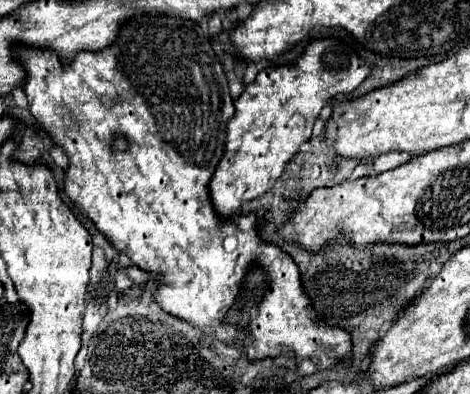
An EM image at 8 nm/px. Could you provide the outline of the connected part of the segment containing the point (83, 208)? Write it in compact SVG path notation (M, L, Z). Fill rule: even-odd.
M140 16L140 22L138 22L138 24L130 22L130 24L122 26L120 36L118 36L118 40L116 40L112 46L108 46L108 48L106 48L106 50L102 50L102 52L80 52L80 54L72 60L72 64L68 64L68 66L62 66L62 62L60 62L58 54L56 54L56 52L50 52L50 50L18 48L18 50L16 50L16 54L18 54L18 58L20 58L22 66L24 66L24 68L26 68L26 72L28 72L28 76L26 76L26 84L24 84L24 92L26 92L26 96L28 96L32 116L40 122L40 126L42 126L46 132L50 132L50 134L52 134L52 140L54 140L54 142L56 142L56 144L58 144L58 146L68 154L68 158L70 158L70 168L68 168L68 172L66 172L64 192L66 192L66 194L68 194L68 198L74 202L74 208L76 208L82 216L86 216L86 218L96 226L96 230L98 230L98 232L102 232L102 234L106 236L106 240L112 244L112 248L114 248L114 250L118 250L118 252L126 254L134 266L138 266L140 270L144 270L144 272L152 274L152 276L154 276L154 280L156 280L158 284L162 284L162 286L164 286L164 288L158 288L158 290L154 292L154 300L158 302L158 306L160 306L162 310L166 310L168 314L174 314L174 316L178 316L178 318L186 320L188 324L192 324L192 326L200 328L204 334L208 334L208 336L212 336L212 338L216 338L216 340L220 340L220 342L224 342L224 344L228 344L228 346L230 346L230 344L238 344L238 346L242 346L242 350L244 350L244 354L248 356L248 360L250 360L250 362L264 360L264 358L278 358L278 356L292 358L292 360L296 362L296 374L298 374L298 376L310 376L310 374L314 374L314 372L318 372L318 370L334 368L338 362L352 360L352 338L350 338L350 332L348 332L348 330L344 330L344 328L338 328L338 326L330 326L328 322L324 322L324 320L316 314L316 310L314 310L314 306L312 306L312 302L310 302L308 294L304 292L304 286L302 286L302 280L300 280L300 270L298 270L298 266L292 262L292 258L290 258L284 250L280 250L280 248L278 248L278 246L274 246L274 244L264 242L264 240L258 236L256 216L254 216L254 214L248 214L248 216L246 216L246 220L248 220L248 222L246 222L246 224L240 224L240 222L236 222L234 218L226 218L226 220L222 220L222 218L216 214L216 210L214 210L214 204L212 204L212 198L210 198L210 188L208 188L208 184L210 184L212 174L214 174L214 170L216 170L216 166L218 166L218 162L220 162L220 158L222 158L222 154L224 154L224 144L226 144L226 124L228 124L228 120L230 120L230 118L232 118L232 114L234 114L234 102L232 102L230 92L228 92L228 80L226 80L226 72L224 72L224 68L222 68L222 62L220 62L220 68L218 68L218 56L214 54L214 48L212 48L212 42L210 42L210 38L208 38L208 32L204 32L204 36L202 36L202 28L200 28L200 24L190 22L190 20L184 20L184 18L180 20L180 18L166 18L166 16L160 16L160 18L158 18L158 24L156 24L156 18L154 18L154 16ZM116 132L124 132L124 136L128 138L128 150L126 150L126 152L114 152L114 150L112 150L112 140L114 140L114 134L116 134ZM252 268L260 268L260 270L266 274L266 278L268 278L268 286L266 286L264 298L258 302L258 314L256 314L256 318L252 318L252 320L250 320L250 324L248 324L248 336L246 336L246 332L244 332L244 330L238 330L234 324L228 324L228 326L226 326L226 324L224 324L224 320L226 320L226 312L234 306L236 298L240 296L240 286L242 286L242 282L246 280L246 276L250 274L250 270L252 270Z

